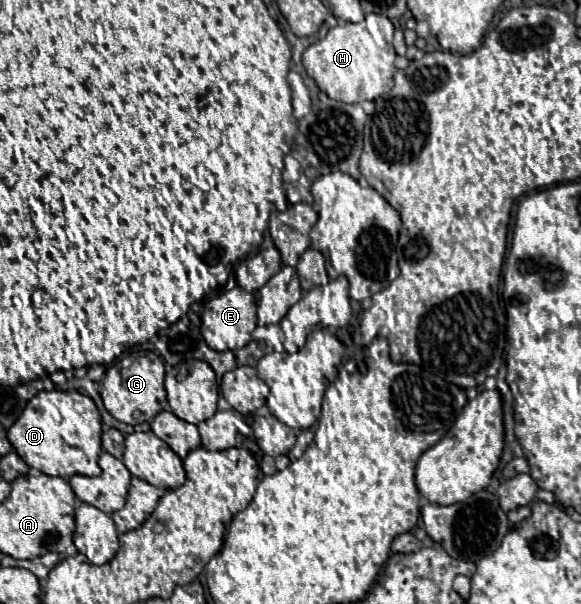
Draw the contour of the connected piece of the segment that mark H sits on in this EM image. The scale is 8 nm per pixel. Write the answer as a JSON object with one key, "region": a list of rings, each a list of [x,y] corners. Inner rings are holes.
{"region":[[[381,17],[381,21],[379,21],[381,45],[375,45],[375,41],[373,41],[375,37],[371,37],[371,33],[367,31],[365,19],[359,21],[359,23],[344,22],[343,25],[337,25],[337,27],[329,29],[327,35],[321,41],[317,41],[317,43],[313,43],[313,45],[309,45],[305,49],[305,53],[303,53],[303,67],[305,67],[307,75],[311,79],[315,79],[317,87],[323,93],[327,93],[331,99],[335,99],[335,101],[361,103],[365,99],[375,99],[375,97],[379,97],[381,93],[387,93],[393,87],[393,75],[397,71],[394,65],[397,54],[392,44],[395,31],[394,25],[391,25],[392,22],[389,20],[389,27],[387,27],[385,25],[385,17]]]}

